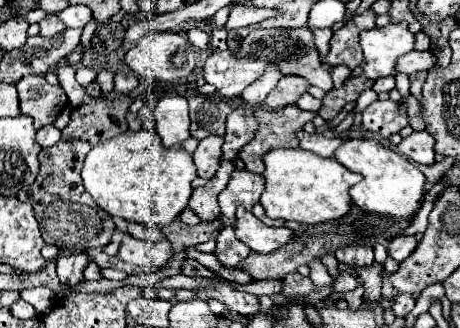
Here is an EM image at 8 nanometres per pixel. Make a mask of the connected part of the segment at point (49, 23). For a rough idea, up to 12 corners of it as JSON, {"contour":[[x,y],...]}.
{"contour":[[46,17],[40,23],[44,39],[56,39],[64,33],[58,17]]}

